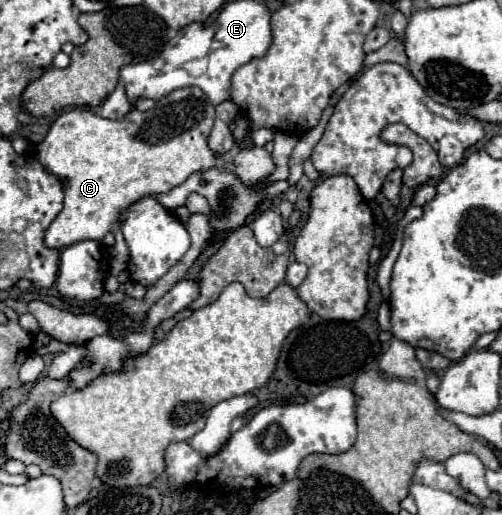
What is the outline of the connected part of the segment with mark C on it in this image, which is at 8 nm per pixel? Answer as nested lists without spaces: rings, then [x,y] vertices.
[[[180,88],[156,100],[148,112],[132,110],[124,120],[106,120],[90,110],[68,110],[36,146],[38,160],[64,184],[64,210],[46,230],[46,246],[66,248],[82,240],[102,240],[110,226],[138,200],[166,194],[194,172],[216,168],[218,154],[208,146],[215,107],[196,88]]]

